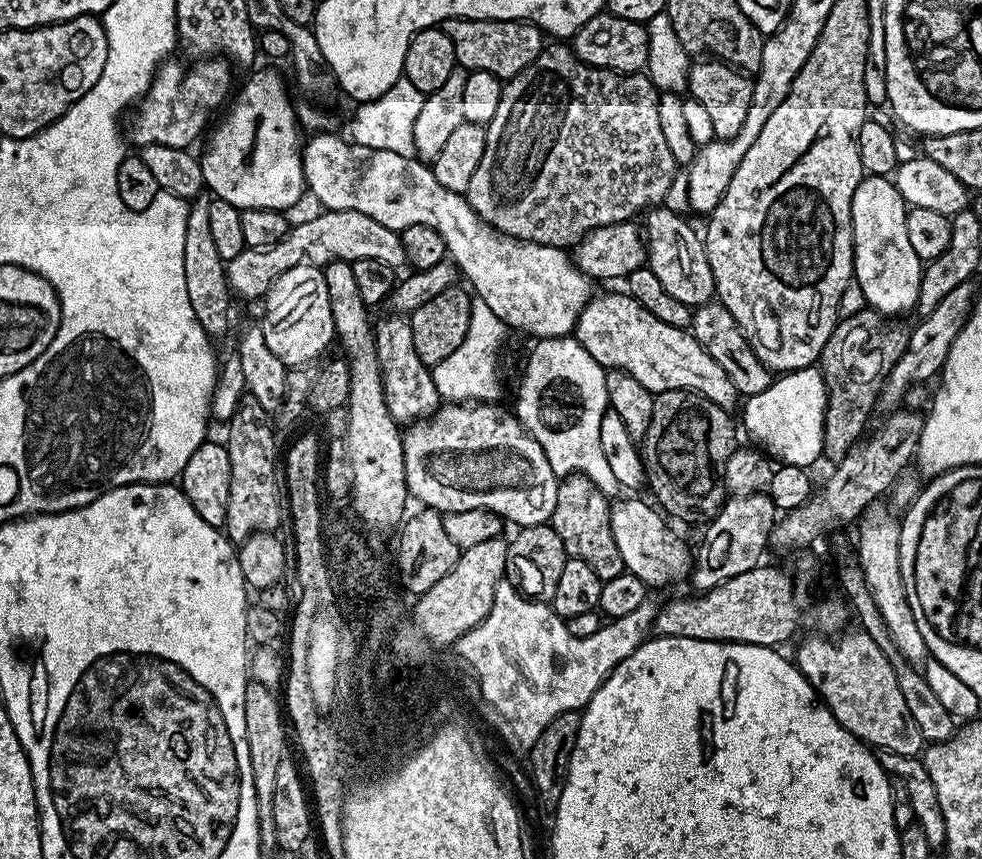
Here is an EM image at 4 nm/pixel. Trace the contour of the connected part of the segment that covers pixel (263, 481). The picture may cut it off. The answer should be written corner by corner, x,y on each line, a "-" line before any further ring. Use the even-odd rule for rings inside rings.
245,394
234,414
226,421
228,440
226,447
230,454
230,503
226,505
226,522
223,531
233,545
239,546
255,532
276,532
282,516
282,502
278,500
278,492
282,490
278,479
278,456
276,460
276,432
272,429
270,414
262,410
258,398

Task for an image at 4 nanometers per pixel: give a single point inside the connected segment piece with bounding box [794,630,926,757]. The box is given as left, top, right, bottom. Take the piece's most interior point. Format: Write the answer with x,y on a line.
853,677

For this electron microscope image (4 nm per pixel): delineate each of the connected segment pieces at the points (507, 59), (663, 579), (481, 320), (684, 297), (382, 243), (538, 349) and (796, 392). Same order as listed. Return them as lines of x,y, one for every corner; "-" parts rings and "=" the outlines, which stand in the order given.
446,20
442,27
444,33
454,42
454,54
459,67
468,72
494,74
502,82
517,76
534,58
538,58
540,49
546,40
535,24
523,20
=
636,498
617,499
611,508
611,529
614,542
622,556
625,571
641,578
647,586
664,586
689,577
692,569
693,555
685,542
666,524
663,513
649,504
=
480,297
471,304
470,325
462,344
442,362
431,365
434,386
444,402
492,402
500,388
500,350
508,327
=
665,206
651,209
646,219
646,264
654,274
658,274
658,282
662,282
662,286
666,286
668,293
678,298
678,302
693,306
709,303
715,297
716,283
701,233
695,232
681,213
672,212
=
358,210
317,211
317,216
304,220
301,224
293,223
282,242
274,242
269,248
245,248
238,258
227,261
228,287
237,297
244,300
256,300
267,296
270,286
286,270
294,270
294,266
314,266
323,269
325,264
335,260
361,260
374,258
374,262
382,262
393,270
405,267
406,257
400,241
400,233
390,230
390,226
382,226
382,222
374,222
370,214
358,214
=
556,336
554,339
541,337
535,344
524,364
524,377
520,380
520,393
516,396
516,408
514,407
516,419
535,438
538,446
542,446
542,454
546,454
546,462
550,462
550,470
554,470
558,478
585,476
590,478
590,482
594,482
594,486
598,486
598,490
602,490
604,496
615,497
621,491
621,486
602,455
602,438
598,438
604,413
609,411
606,369
594,361
574,336
=
819,367
799,368
793,372
777,375
761,393
747,397
742,404
744,428
753,445
780,464
793,464
811,469
816,459
824,456
824,419
828,405
828,387

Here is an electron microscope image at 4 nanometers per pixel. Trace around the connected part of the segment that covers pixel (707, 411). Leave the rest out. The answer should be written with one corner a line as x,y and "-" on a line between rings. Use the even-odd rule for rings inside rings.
672,389
669,392
655,393
655,397
654,414
650,414
650,426
642,441
647,487
652,487
657,500
655,503
669,517
707,522
720,513
720,507
726,499
724,468
738,447
736,428
732,425
733,417
697,392

